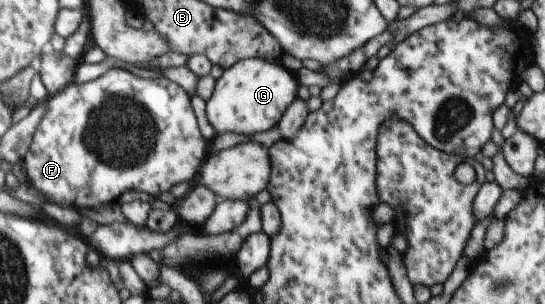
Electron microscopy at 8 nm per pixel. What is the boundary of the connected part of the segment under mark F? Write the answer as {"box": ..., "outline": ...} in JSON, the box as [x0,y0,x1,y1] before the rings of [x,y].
{"box":[22,69,210,210],"outline":[[[110,69],[96,80],[81,85],[75,84],[70,90],[65,90],[52,98],[47,98],[45,106],[45,115],[36,127],[29,151],[24,155],[22,163],[27,173],[28,182],[43,195],[44,200],[58,204],[63,208],[74,208],[76,210],[79,210],[79,208],[98,208],[116,202],[121,194],[130,192],[130,190],[140,190],[140,192],[146,192],[150,196],[169,193],[172,186],[197,178],[202,164],[208,157],[210,143],[200,132],[197,116],[191,105],[191,97],[184,88],[166,77],[149,80],[136,76],[125,69]]]}

